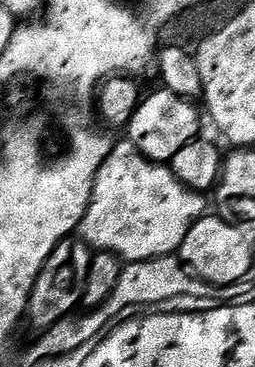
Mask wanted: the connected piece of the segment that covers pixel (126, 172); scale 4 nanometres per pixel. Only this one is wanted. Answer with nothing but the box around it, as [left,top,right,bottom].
[78,139,207,263]

